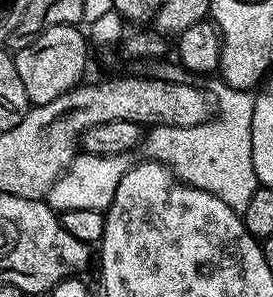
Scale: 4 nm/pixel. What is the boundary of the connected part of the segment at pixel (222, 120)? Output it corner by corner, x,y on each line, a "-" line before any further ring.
222,80
209,86
209,93
217,107
211,121
187,128
150,127
145,134
146,157
163,163
187,185
209,192
234,210
242,211
257,189
251,139
255,99
248,91
234,90

